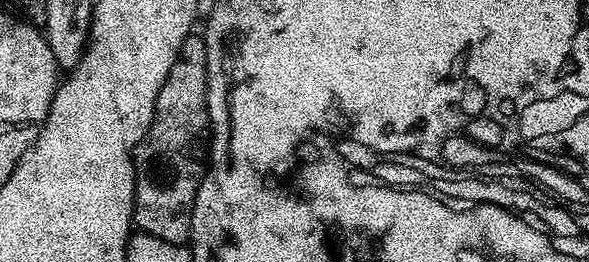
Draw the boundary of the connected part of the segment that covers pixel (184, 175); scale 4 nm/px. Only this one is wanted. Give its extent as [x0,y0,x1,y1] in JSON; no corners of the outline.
[133,33,211,245]

